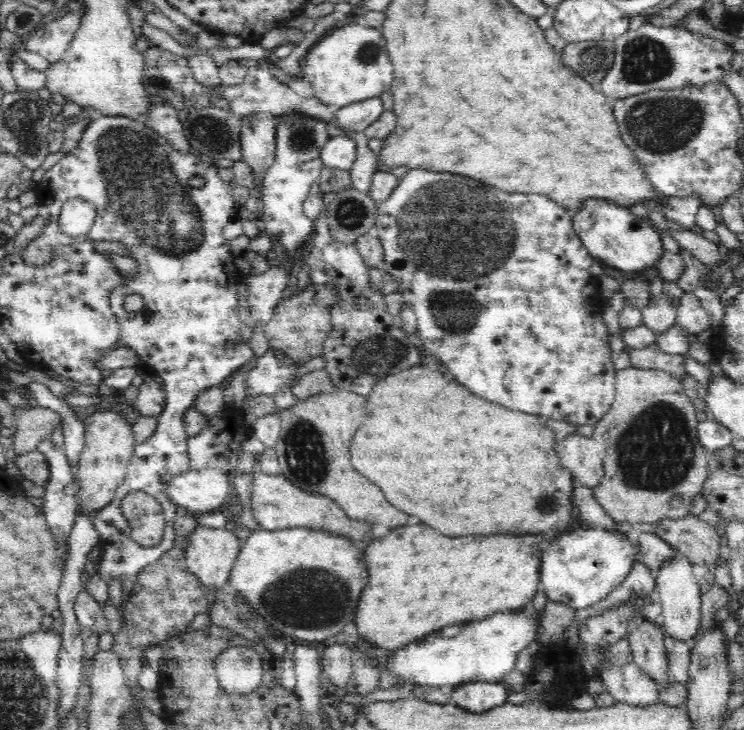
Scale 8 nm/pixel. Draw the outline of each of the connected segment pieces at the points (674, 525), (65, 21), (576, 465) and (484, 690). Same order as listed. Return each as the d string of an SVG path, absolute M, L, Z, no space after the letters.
M688 515L676 520L660 520L654 524L655 534L681 552L691 564L704 565L709 570L720 558L721 537L716 529L698 517Z
M68 15L51 20L44 28L36 29L25 37L28 51L44 57L51 64L59 64L81 19L77 15Z
M572 433L556 442L555 451L562 468L567 468L574 476L575 485L582 485L592 489L602 480L604 476L603 459L606 455L605 445L602 441Z
M475 682L459 685L452 689L452 703L458 708L466 708L470 712L486 712L507 703L510 691L503 683Z

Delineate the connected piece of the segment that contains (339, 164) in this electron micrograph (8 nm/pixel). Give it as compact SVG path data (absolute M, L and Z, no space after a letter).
M348 135L333 136L321 151L324 168L352 169L358 157L358 148L354 138Z

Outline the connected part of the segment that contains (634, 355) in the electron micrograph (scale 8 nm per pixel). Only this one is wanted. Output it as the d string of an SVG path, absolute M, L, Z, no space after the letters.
M656 342L644 348L632 349L628 352L631 366L639 369L658 369L669 372L682 379L687 375L684 355L668 354Z

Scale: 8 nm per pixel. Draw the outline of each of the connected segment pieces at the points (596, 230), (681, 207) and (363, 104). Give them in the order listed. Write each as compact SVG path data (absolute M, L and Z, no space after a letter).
M586 200L584 206L574 213L574 232L584 248L600 263L610 267L634 272L655 266L665 249L658 231L654 231L644 218L635 216L630 209L604 200Z
M699 196L665 197L661 212L668 224L679 224L685 228L696 225L695 217L698 210L704 206Z
M379 96L368 100L356 101L337 109L335 124L345 128L345 130L363 132L372 122L376 122L384 111Z

